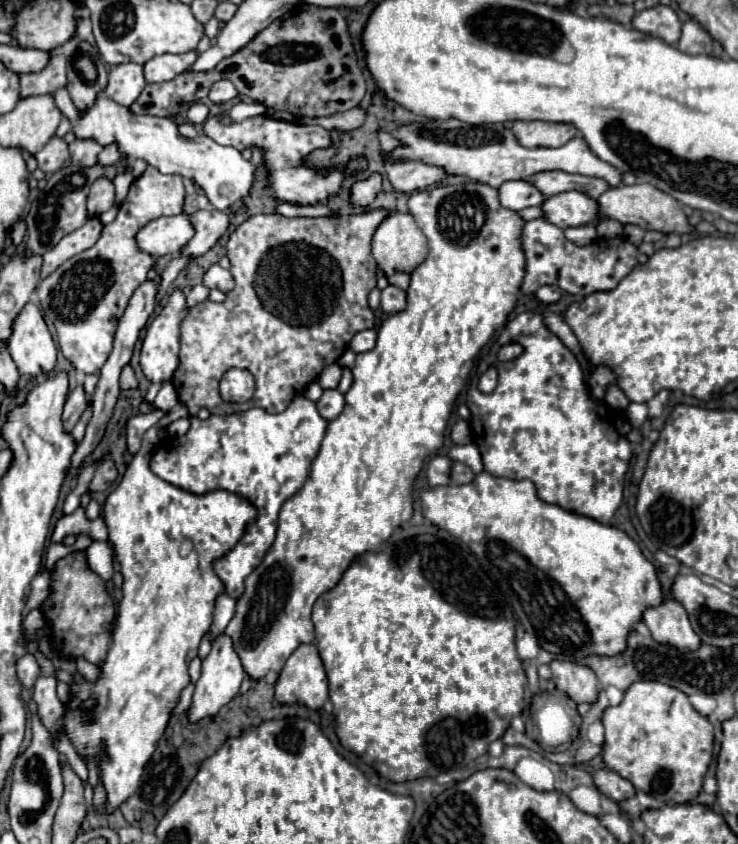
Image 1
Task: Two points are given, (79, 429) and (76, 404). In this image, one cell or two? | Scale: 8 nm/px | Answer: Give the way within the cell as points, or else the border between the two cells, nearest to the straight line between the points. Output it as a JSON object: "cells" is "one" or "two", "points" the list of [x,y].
{"cells":"two","points":[[71,434],[74,427],[82,417],[82,414],[84,413],[90,399]]}

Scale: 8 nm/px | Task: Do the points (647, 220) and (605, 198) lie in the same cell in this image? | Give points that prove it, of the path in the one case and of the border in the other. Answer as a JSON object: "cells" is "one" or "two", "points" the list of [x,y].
{"cells":"one","points":[[648,217]]}

